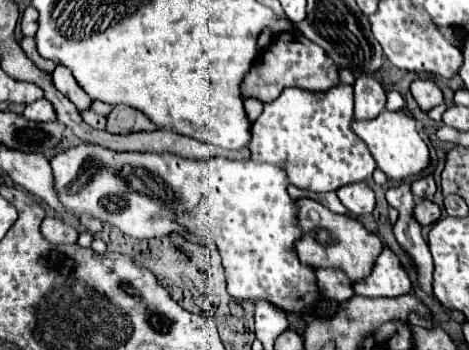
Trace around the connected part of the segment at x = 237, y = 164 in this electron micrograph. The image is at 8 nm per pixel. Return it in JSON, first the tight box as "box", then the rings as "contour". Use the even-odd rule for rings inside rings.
{"box":[51,144,321,312],"contour":[[[79,144],[75,148],[63,150],[59,154],[55,154],[51,158],[51,168],[53,168],[53,178],[55,178],[55,192],[57,198],[63,206],[61,212],[55,212],[55,216],[59,220],[71,220],[77,222],[81,218],[81,214],[89,214],[101,222],[107,222],[111,226],[117,226],[123,234],[133,236],[133,238],[155,238],[155,236],[167,236],[171,232],[179,232],[183,234],[187,240],[203,240],[209,246],[219,248],[221,258],[223,258],[223,266],[225,266],[225,280],[227,280],[227,290],[233,298],[237,298],[239,302],[243,300],[267,300],[273,306],[281,308],[283,312],[311,312],[317,306],[317,300],[321,298],[321,294],[317,292],[317,280],[315,280],[315,272],[309,266],[303,266],[295,254],[295,240],[301,238],[301,230],[297,228],[295,222],[295,202],[289,198],[287,194],[287,176],[283,172],[281,166],[273,166],[273,164],[259,164],[253,160],[227,160],[227,158],[211,158],[211,160],[187,160],[187,158],[179,158],[179,156],[171,156],[171,154],[139,154],[139,152],[113,152],[107,150],[103,146],[93,146],[93,144]],[[105,196],[113,196],[113,206],[99,206],[99,200]]]}

